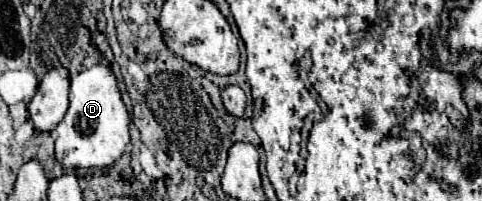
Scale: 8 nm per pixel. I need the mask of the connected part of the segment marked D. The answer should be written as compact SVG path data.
M92 66L70 80L70 106L64 120L54 130L56 160L64 170L108 168L124 154L130 142L128 124L130 116L112 70L106 66Z

